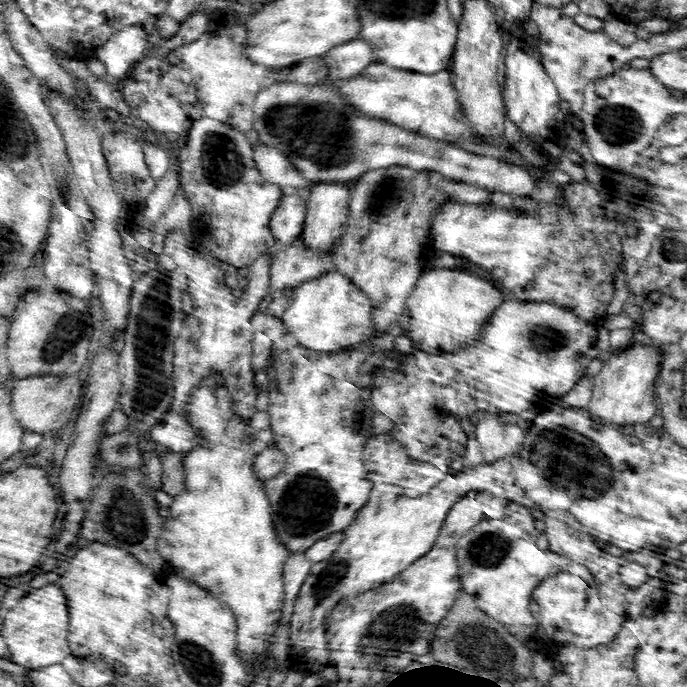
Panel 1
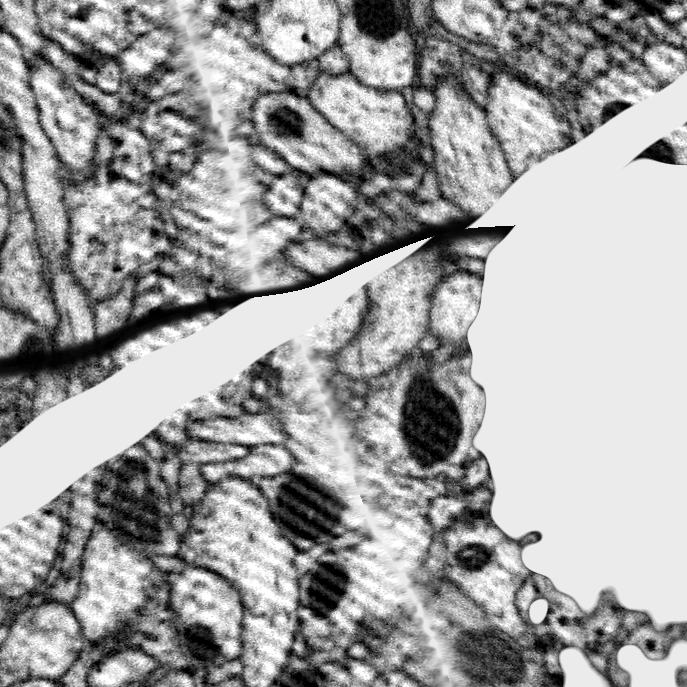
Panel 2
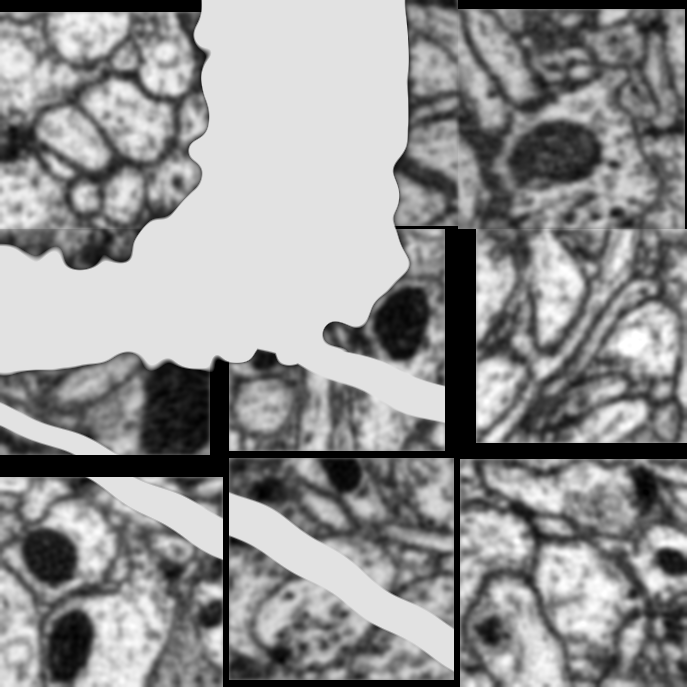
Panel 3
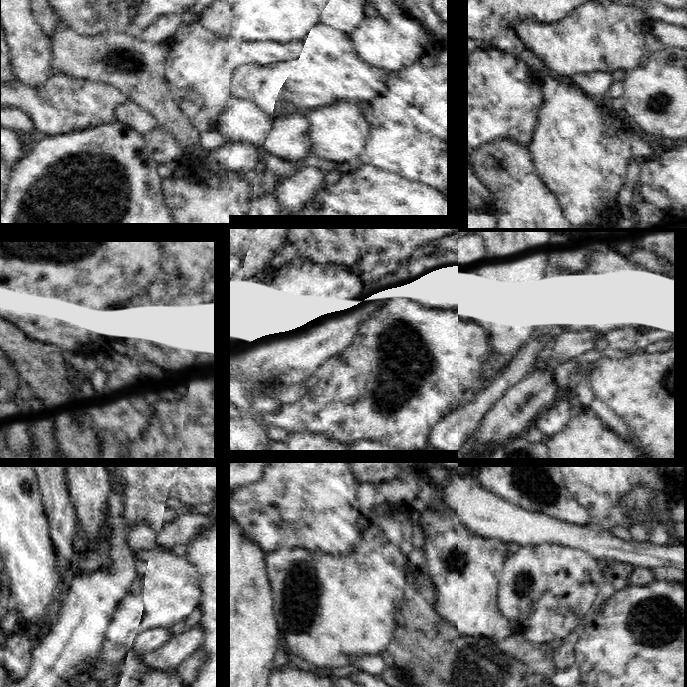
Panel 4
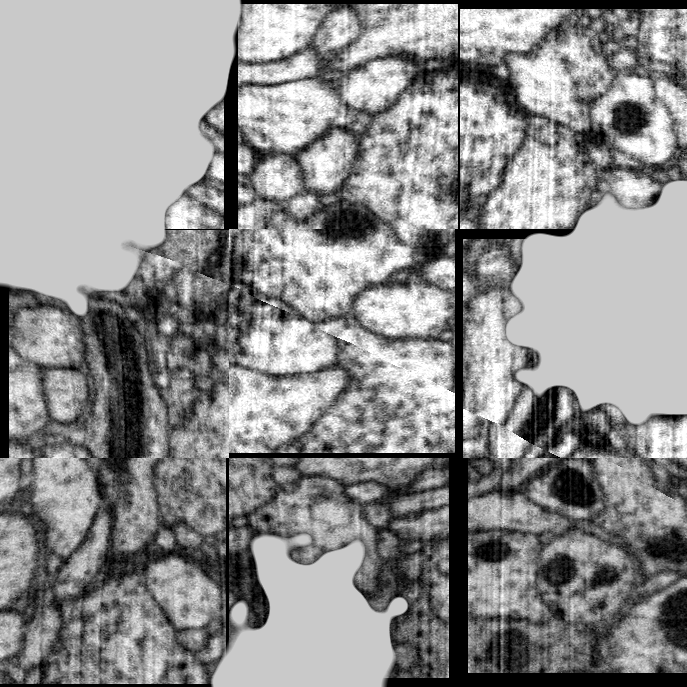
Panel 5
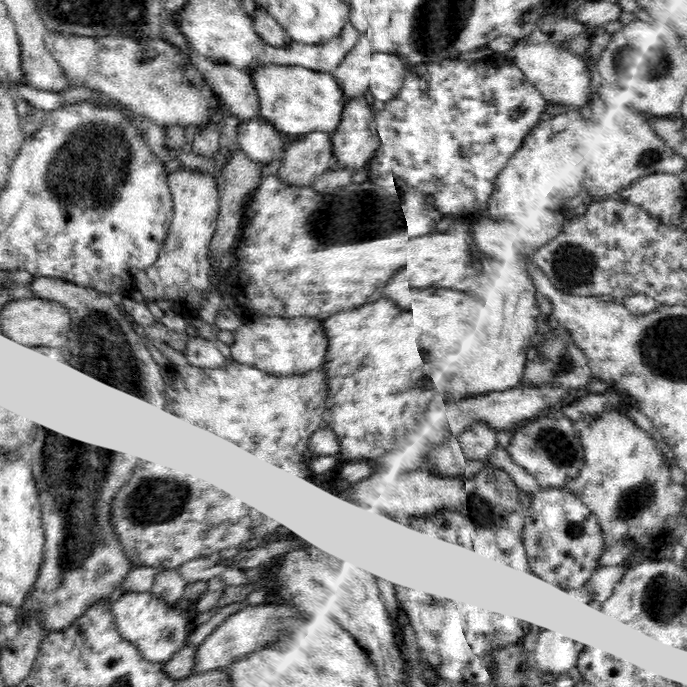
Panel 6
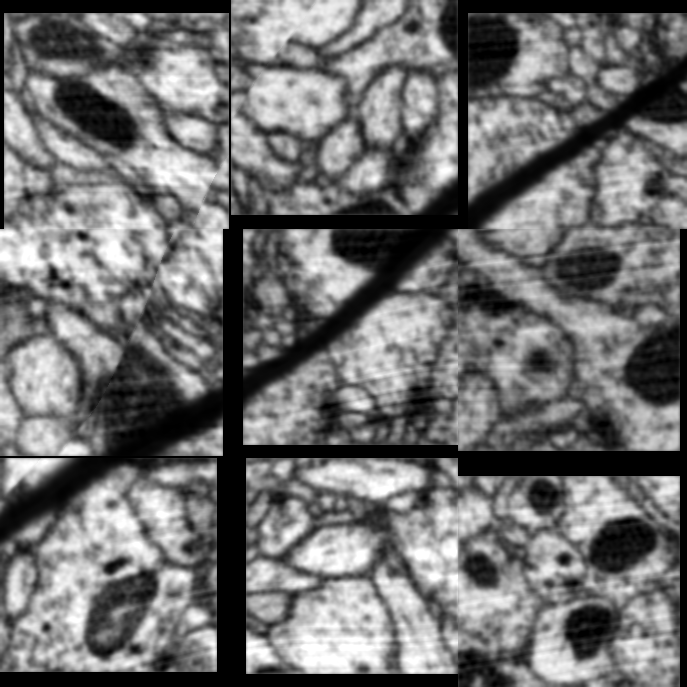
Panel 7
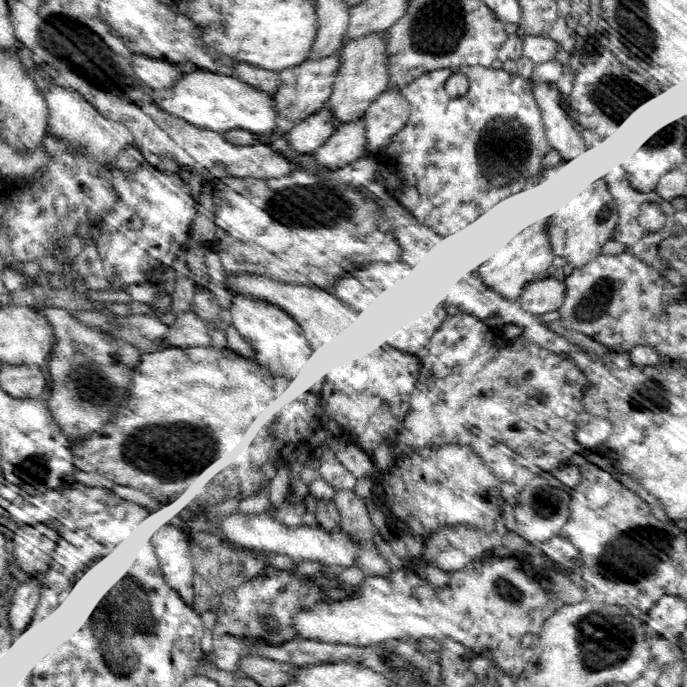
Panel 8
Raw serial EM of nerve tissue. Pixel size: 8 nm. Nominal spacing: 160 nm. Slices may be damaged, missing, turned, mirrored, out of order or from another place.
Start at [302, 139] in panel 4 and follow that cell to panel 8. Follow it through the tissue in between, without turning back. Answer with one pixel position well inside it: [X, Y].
[314, 131]

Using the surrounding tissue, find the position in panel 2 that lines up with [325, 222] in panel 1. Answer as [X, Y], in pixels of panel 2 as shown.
[327, 224]

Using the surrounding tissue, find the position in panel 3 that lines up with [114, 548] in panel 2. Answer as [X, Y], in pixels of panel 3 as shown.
[574, 274]

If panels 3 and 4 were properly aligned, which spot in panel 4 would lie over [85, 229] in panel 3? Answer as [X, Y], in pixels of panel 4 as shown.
[308, 198]

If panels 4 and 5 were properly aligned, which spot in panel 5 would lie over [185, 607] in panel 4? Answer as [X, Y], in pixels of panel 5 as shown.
[206, 621]

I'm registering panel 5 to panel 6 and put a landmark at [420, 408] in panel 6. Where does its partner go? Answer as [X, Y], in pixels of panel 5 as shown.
[436, 445]

